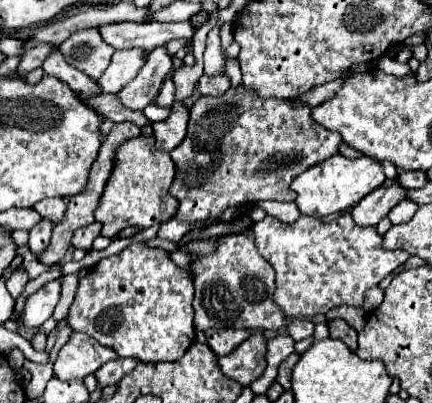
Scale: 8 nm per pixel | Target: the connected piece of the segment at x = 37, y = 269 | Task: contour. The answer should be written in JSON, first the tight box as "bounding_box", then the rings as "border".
{"bounding_box":[17,245,51,279],"border":[[[27,245],[19,247],[17,249],[17,254],[23,257],[23,267],[27,269],[29,279],[35,279],[51,267],[43,265],[41,262],[37,261],[37,259],[34,259],[34,255],[31,253]]]}

